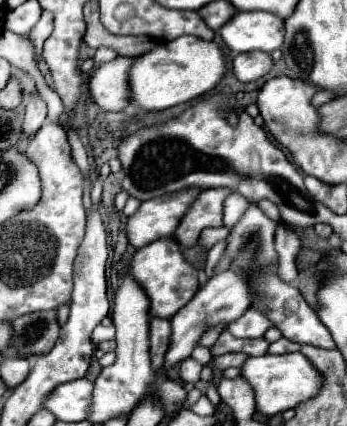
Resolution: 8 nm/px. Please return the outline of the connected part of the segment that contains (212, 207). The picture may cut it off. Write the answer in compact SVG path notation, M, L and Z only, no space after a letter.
M201 191L197 199L191 203L183 219L179 221L171 239L179 243L179 247L191 247L197 243L199 235L207 227L223 227L223 199L231 191Z

